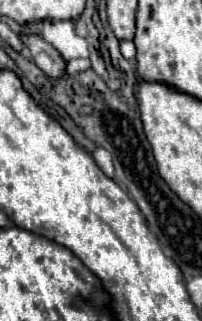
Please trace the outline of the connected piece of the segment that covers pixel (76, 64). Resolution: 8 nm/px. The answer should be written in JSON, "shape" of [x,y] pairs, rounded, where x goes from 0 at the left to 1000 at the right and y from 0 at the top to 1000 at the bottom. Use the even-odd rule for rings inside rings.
{"shape":[[[406,181],[337,187],[337,193],[327,193],[327,224],[337,224],[337,231],[386,231],[386,224],[436,218],[436,206],[446,206],[446,187],[436,187],[436,181],[426,181],[426,187],[406,187]]]}

